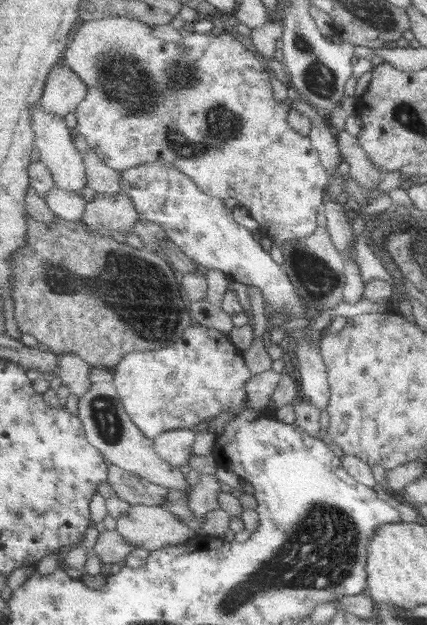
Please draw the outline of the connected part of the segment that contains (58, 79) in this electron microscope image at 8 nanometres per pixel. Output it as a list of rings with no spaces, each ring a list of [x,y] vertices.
[[[63,62],[53,69],[48,78],[43,104],[50,113],[64,117],[70,113],[76,115],[88,95],[88,82],[73,67]]]

